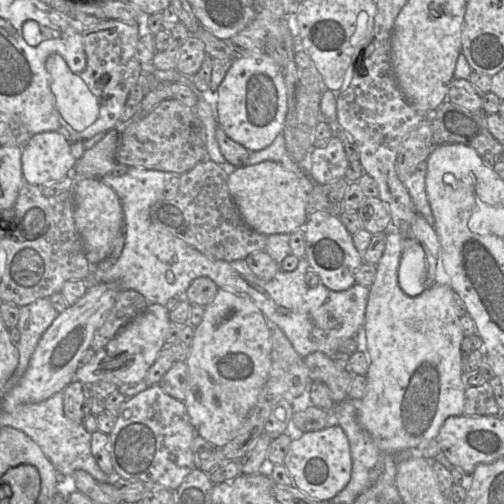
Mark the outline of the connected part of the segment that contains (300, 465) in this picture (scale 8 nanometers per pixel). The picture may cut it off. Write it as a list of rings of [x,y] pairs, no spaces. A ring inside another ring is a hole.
[[[335,424],[319,431],[303,433],[300,438],[291,441],[284,465],[293,485],[300,491],[316,500],[331,500],[348,484],[351,477],[352,459],[345,432],[339,424]]]

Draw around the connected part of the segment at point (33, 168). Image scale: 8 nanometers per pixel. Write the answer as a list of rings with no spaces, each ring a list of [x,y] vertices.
[[[47,131],[31,136],[22,148],[23,179],[43,186],[63,179],[77,160],[72,142],[61,131]]]

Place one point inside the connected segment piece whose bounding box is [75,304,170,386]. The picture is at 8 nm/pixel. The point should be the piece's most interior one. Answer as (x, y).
(125, 359)

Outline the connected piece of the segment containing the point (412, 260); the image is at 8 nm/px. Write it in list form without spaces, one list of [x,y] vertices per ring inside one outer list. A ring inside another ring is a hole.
[[[415,244],[406,250],[398,268],[398,284],[409,297],[416,297],[425,289],[426,279],[425,253],[420,244]]]

